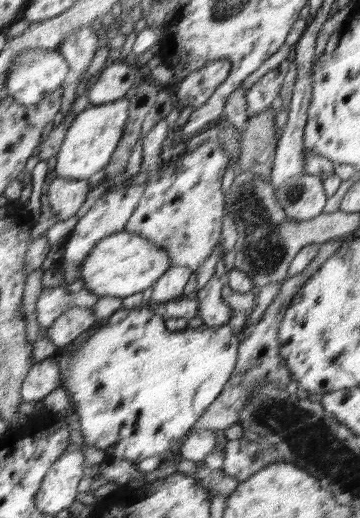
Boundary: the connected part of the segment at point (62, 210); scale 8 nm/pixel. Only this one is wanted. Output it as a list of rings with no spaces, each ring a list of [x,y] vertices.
[[[56,177],[49,191],[51,207],[57,215],[56,218],[59,221],[72,219],[84,207],[92,190],[88,180]]]

